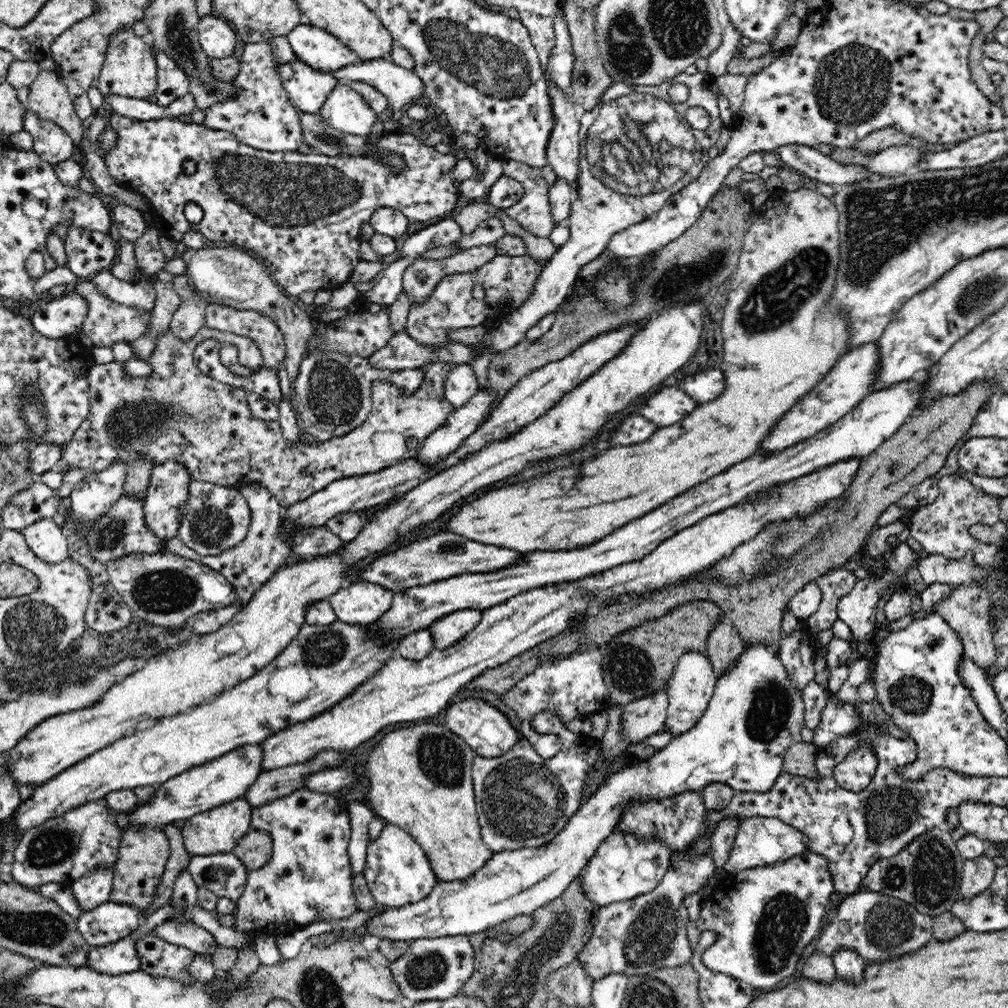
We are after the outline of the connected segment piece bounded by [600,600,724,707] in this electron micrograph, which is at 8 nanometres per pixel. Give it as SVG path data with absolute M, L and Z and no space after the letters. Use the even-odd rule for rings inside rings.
M696 600L680 604L660 618L642 622L640 626L614 636L600 650L603 655L601 667L610 702L623 707L665 688L680 656L692 650L705 652L708 634L718 624L721 615L724 614L716 603Z

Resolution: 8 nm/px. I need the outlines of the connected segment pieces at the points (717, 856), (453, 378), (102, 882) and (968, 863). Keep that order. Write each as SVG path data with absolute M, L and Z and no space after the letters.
M724 818L724 820L718 821L717 825L713 828L711 854L712 859L714 859L714 865L720 870L723 870L723 866L728 862L729 855L735 844L740 821L736 818Z
M468 364L458 365L447 376L444 396L457 409L464 406L478 390L475 371Z
M108 866L108 868L92 870L92 873L73 881L71 891L78 907L82 911L90 911L110 901L112 885L113 867Z
M985 854L974 860L963 860L962 880L960 885L961 898L974 898L984 892L992 884L997 866L992 858Z

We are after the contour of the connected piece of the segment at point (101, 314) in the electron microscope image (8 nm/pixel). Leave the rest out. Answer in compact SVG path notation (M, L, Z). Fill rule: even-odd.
M90 278L79 280L73 287L77 294L84 296L84 299L89 302L88 318L85 319L80 332L92 340L93 347L112 347L123 341L130 344L146 334L151 313L132 309L108 299L108 296L102 295L96 289Z

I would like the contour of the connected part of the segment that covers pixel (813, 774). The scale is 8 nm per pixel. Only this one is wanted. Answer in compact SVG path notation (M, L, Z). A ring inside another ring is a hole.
M812 742L792 743L784 754L783 772L816 779L819 774L816 768L816 754L819 749Z

